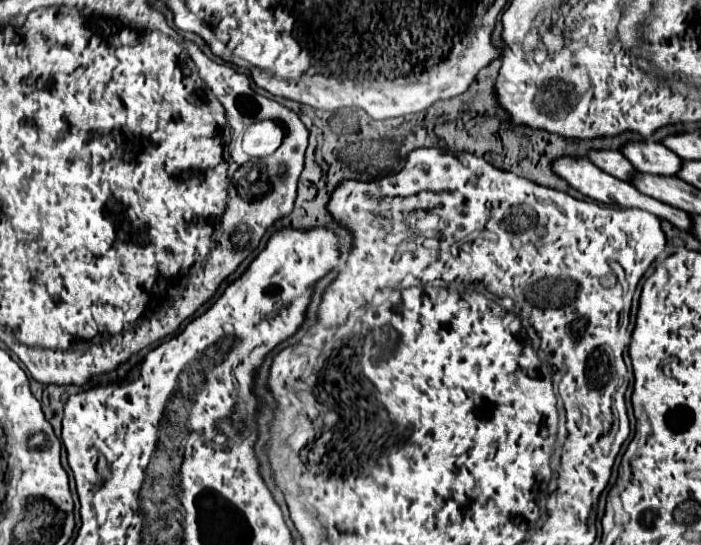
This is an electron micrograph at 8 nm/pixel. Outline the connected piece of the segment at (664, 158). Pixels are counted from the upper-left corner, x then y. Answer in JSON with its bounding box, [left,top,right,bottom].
[620,141,682,175]

